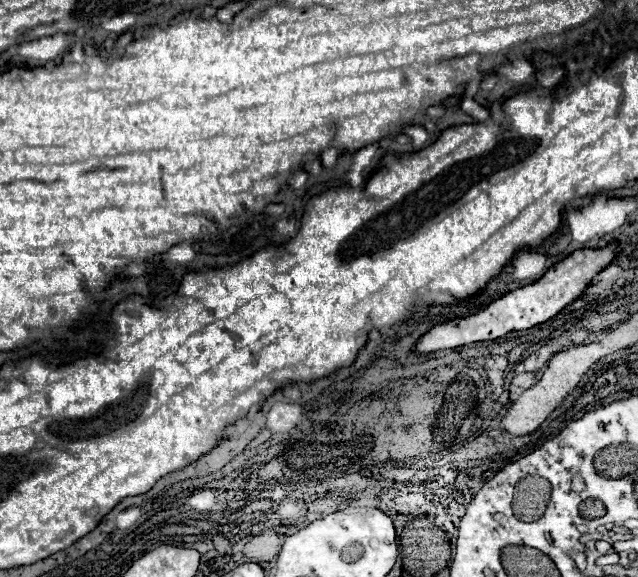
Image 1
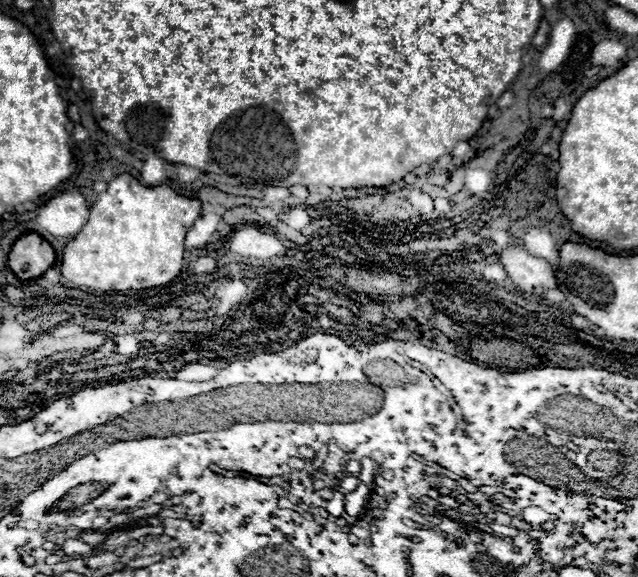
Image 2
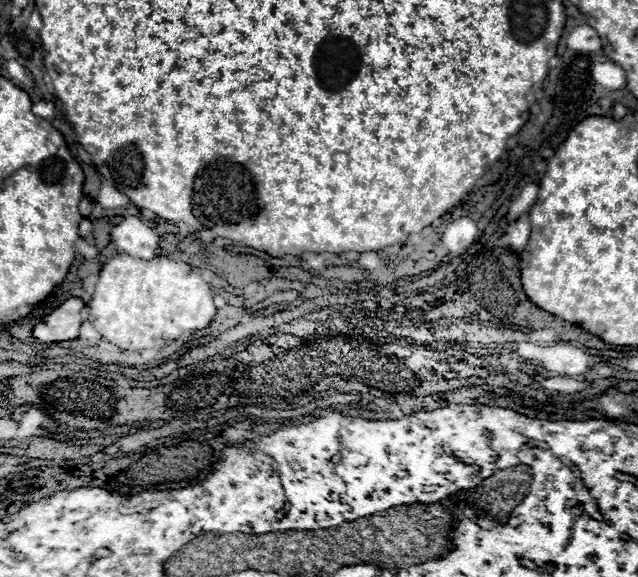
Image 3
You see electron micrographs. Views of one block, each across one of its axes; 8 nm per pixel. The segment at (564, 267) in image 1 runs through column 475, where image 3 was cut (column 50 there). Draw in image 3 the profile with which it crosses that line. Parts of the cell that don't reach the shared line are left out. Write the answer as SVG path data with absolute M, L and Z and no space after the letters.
M80 298L66 300L60 308L56 308L52 314L48 314L38 326L34 326L32 334L40 342L64 342L78 338L80 332L80 310L84 308L84 302Z

